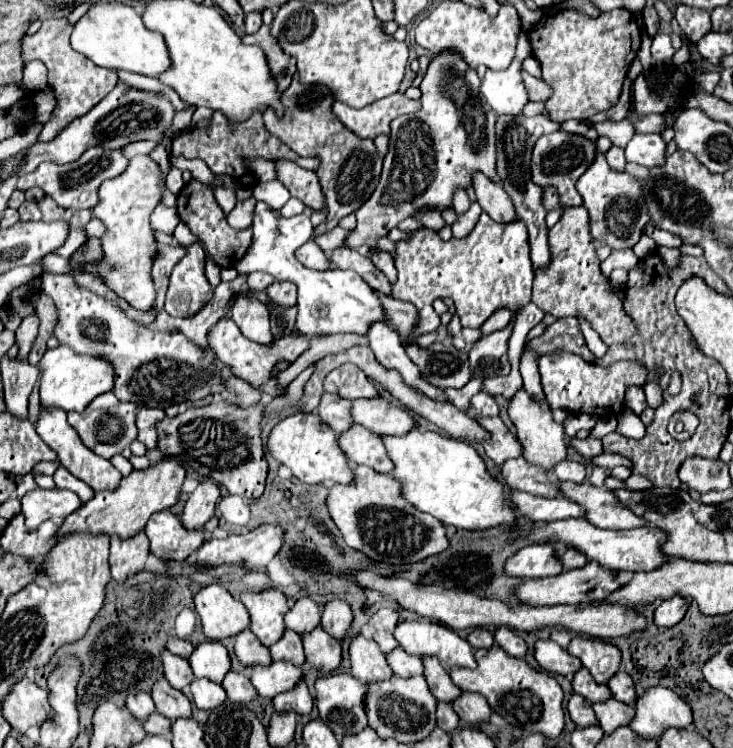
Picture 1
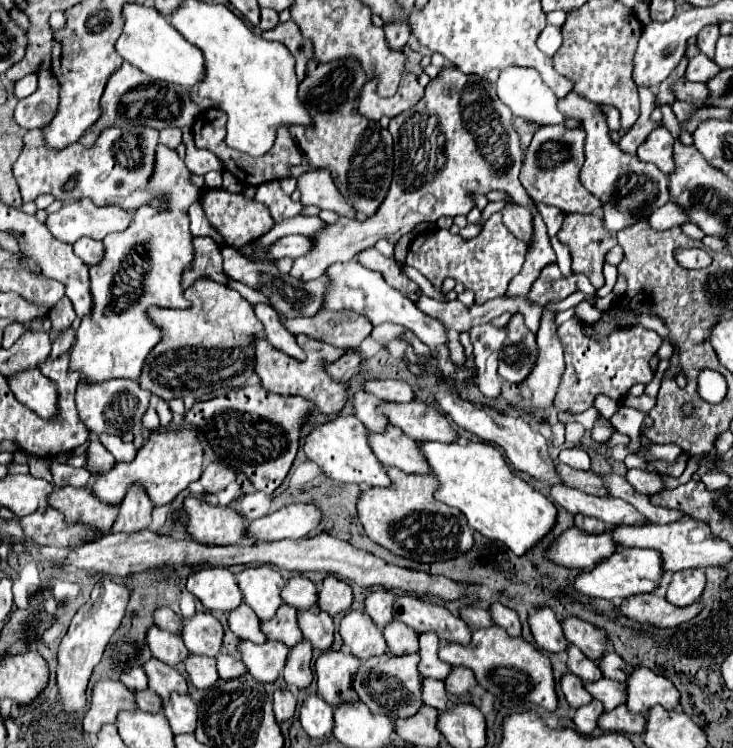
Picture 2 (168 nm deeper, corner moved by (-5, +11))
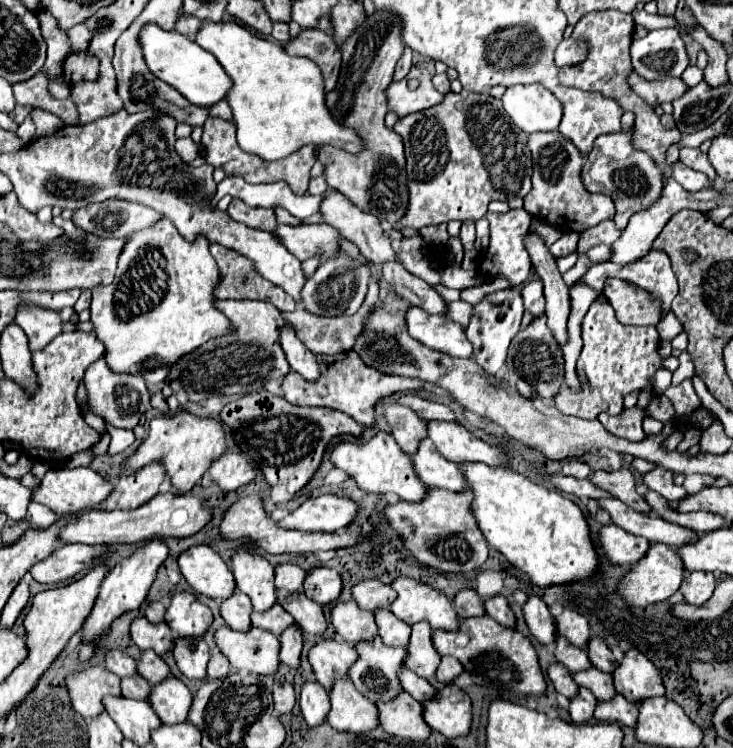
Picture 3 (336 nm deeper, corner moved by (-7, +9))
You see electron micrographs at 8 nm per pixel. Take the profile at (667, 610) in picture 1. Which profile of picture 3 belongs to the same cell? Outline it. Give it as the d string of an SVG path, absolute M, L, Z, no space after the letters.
M692 571L692 573L686 573L684 583L680 585L680 593L686 603L698 607L710 599L714 587L716 587L716 577L712 573Z

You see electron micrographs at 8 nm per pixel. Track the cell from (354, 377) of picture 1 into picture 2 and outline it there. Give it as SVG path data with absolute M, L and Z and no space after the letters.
M376 379L366 383L366 391L374 393L376 397L382 397L384 401L394 401L394 403L408 403L414 401L414 389L404 383L404 381L394 381L394 379Z

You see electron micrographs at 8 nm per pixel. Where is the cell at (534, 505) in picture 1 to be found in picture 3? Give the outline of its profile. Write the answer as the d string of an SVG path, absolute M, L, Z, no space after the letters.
M604 497L596 501L600 509L608 511L612 517L612 523L622 527L624 531L630 531L634 535L646 537L648 541L654 543L666 543L670 547L678 547L680 543L690 543L696 541L696 533L690 529L684 529L676 523L664 521L658 515L644 515L640 511L634 511L632 507L624 505L622 501L614 499L614 497Z

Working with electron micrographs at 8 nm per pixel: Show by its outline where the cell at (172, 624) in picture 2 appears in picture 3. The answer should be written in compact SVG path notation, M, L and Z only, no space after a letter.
M152 603L152 605L146 609L146 619L148 619L150 623L162 623L162 621L164 621L164 613L166 613L166 609L164 609L162 603Z

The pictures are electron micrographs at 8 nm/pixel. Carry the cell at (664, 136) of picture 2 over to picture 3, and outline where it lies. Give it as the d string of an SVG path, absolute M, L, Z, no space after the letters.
M676 161L672 165L672 179L676 179L686 191L702 191L702 189L712 187L712 183L706 179L704 173L692 171L692 169L684 167L680 161Z

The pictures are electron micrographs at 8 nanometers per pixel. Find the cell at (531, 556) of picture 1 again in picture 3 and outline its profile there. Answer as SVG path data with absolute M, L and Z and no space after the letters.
M616 525L600 527L598 543L610 565L620 565L620 567L628 567L636 563L650 547L648 539L636 537Z

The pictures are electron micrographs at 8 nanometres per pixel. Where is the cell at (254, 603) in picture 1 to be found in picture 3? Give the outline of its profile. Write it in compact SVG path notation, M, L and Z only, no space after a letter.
M238 551L232 557L236 589L246 593L254 605L254 611L268 611L276 603L274 567L260 555Z

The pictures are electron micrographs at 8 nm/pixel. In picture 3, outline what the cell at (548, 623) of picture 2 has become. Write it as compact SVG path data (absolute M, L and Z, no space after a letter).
M530 595L524 605L524 619L528 623L530 633L542 643L550 645L556 641L556 623L550 615L546 603L538 595Z

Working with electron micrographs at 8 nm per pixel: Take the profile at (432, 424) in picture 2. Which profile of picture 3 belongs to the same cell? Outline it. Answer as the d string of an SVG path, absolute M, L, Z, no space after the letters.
M426 421L428 437L436 445L436 451L444 455L448 461L462 463L462 461L482 461L488 465L506 465L506 455L470 431L460 423L436 423Z

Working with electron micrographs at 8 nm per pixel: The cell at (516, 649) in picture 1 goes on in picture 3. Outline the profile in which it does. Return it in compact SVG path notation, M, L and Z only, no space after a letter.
M496 595L496 597L486 599L484 601L484 607L486 607L486 615L490 615L500 625L510 627L510 629L516 627L516 617L514 617L512 609L508 607L508 601L506 601L504 595Z

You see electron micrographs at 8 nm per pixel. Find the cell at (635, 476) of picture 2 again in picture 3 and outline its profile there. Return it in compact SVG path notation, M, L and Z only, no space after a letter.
M656 467L654 471L646 473L644 475L644 485L650 491L660 493L668 501L680 501L682 497L686 497L686 489L674 483L674 473L672 471L664 471L662 467Z

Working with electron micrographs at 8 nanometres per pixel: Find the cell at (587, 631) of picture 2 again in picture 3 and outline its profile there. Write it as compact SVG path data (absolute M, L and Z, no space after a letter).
M564 609L564 613L560 617L556 617L556 627L560 623L560 635L566 637L570 643L574 643L576 647L586 651L586 645L590 641L590 625L588 619L582 617L580 613L572 611L572 609Z

